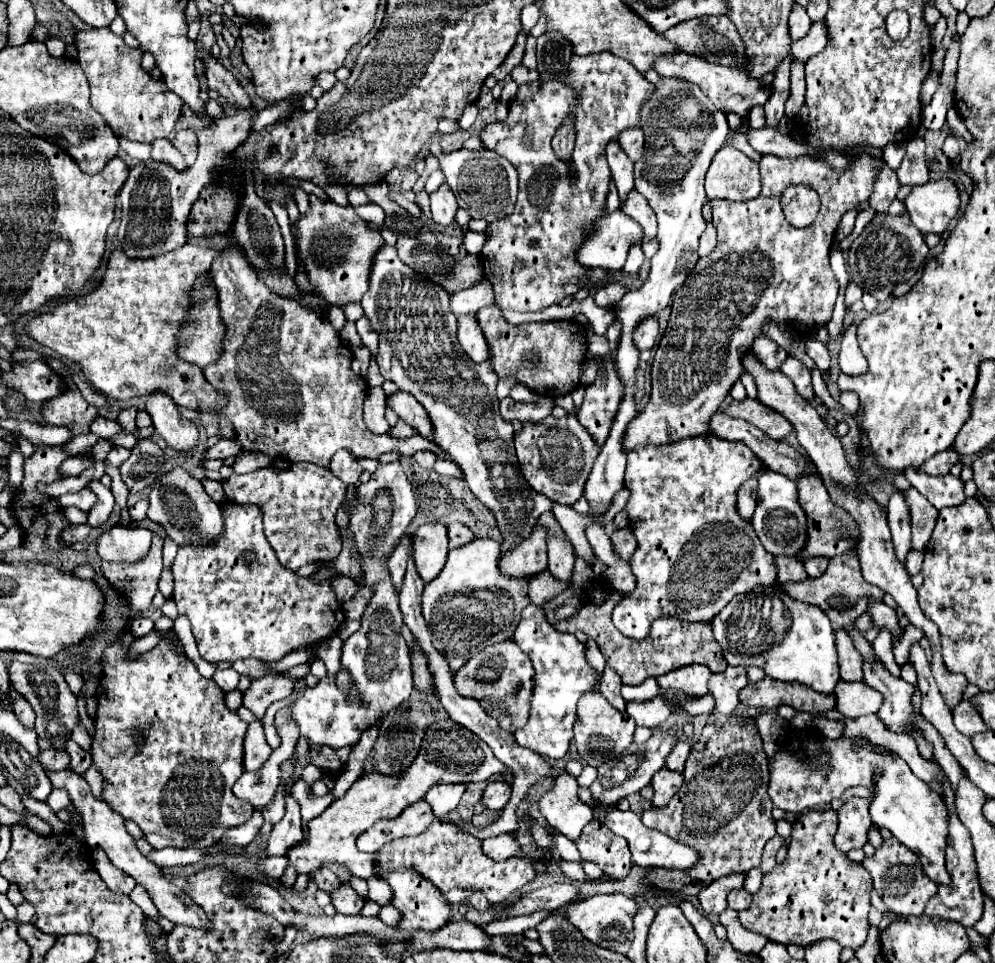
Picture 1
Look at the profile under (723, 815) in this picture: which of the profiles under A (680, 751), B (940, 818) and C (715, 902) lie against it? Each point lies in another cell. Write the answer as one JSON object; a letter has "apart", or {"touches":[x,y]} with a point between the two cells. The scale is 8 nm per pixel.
{"A":{"touches":[685,761]},"B":{"touches":[768,786]},"C":{"touches":[719,878]}}

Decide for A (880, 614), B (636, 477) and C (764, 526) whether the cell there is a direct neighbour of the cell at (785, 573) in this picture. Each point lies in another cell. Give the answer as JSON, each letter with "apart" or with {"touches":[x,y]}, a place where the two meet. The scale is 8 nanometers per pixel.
{"A":"apart","B":{"touches":[777,569]},"C":{"touches":[787,556]}}

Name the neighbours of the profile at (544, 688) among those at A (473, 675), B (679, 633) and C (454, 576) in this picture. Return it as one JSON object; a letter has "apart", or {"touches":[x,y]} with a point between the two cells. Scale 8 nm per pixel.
{"A":{"touches":[533,679]},"B":{"touches":[562,631]},"C":{"touches":[519,620]}}

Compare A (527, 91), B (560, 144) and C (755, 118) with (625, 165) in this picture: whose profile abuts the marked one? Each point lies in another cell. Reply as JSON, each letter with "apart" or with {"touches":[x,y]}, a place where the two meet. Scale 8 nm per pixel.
{"A":{"touches":[607,160]},"B":"apart","C":"apart"}

